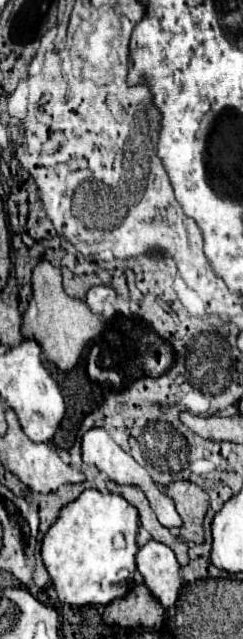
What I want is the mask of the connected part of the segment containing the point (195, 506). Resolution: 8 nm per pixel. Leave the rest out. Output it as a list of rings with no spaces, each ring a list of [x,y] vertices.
[[[181,480],[181,482],[171,482],[171,486],[165,488],[167,496],[175,502],[179,516],[183,518],[181,526],[181,538],[191,540],[195,544],[205,542],[203,534],[203,518],[209,508],[209,496],[203,488],[199,488],[193,482]]]

